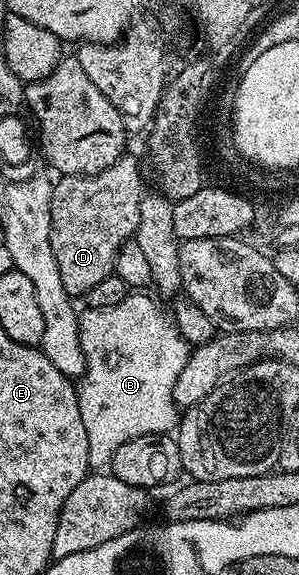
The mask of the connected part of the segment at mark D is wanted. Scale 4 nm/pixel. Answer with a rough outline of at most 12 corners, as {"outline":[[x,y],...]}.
{"outline":[[139,161],[63,175],[51,246],[72,299],[114,274],[141,223]]}

